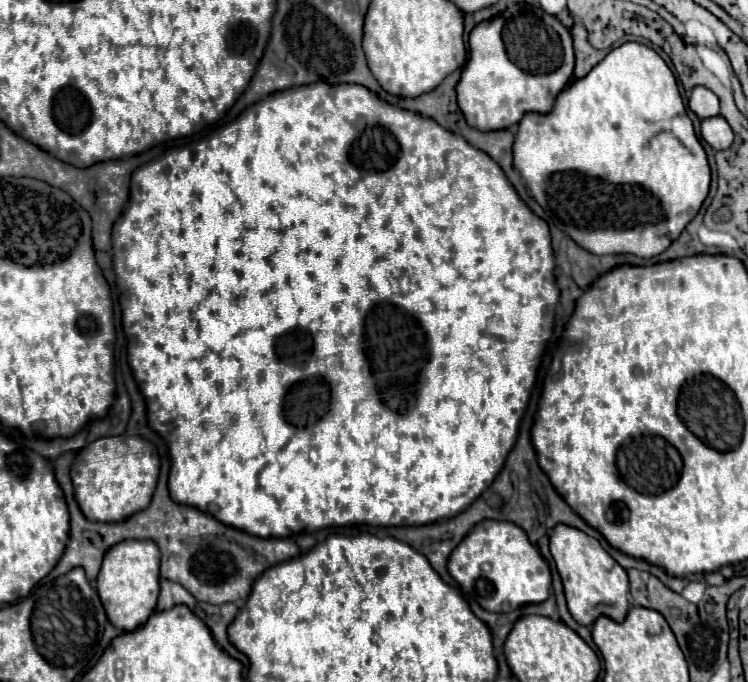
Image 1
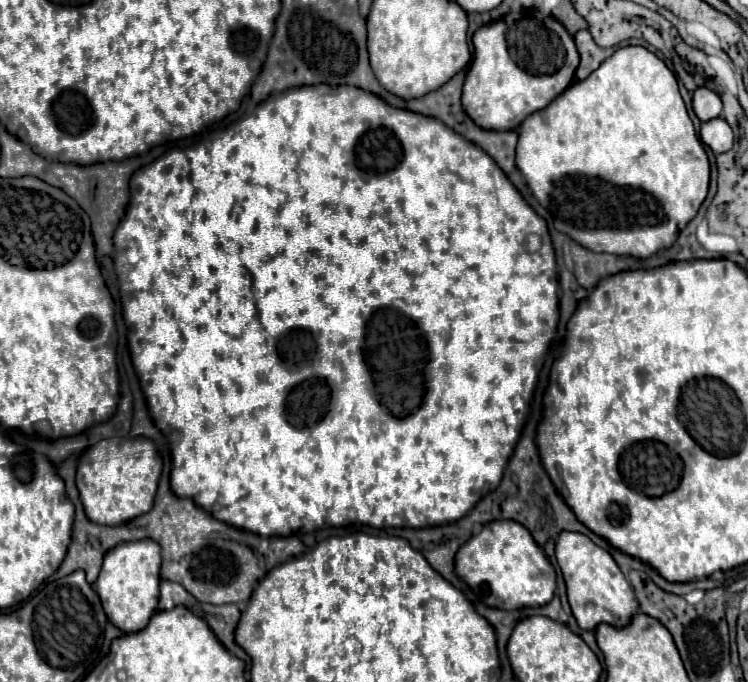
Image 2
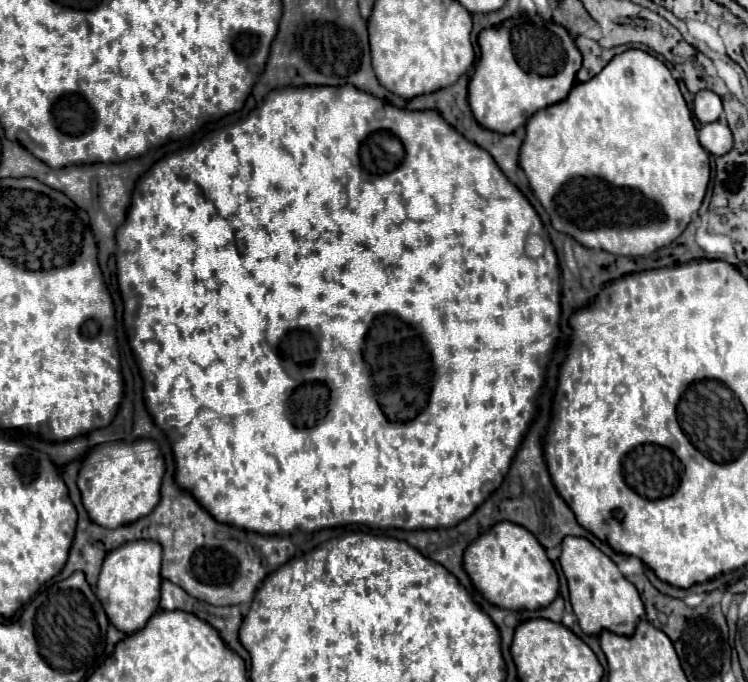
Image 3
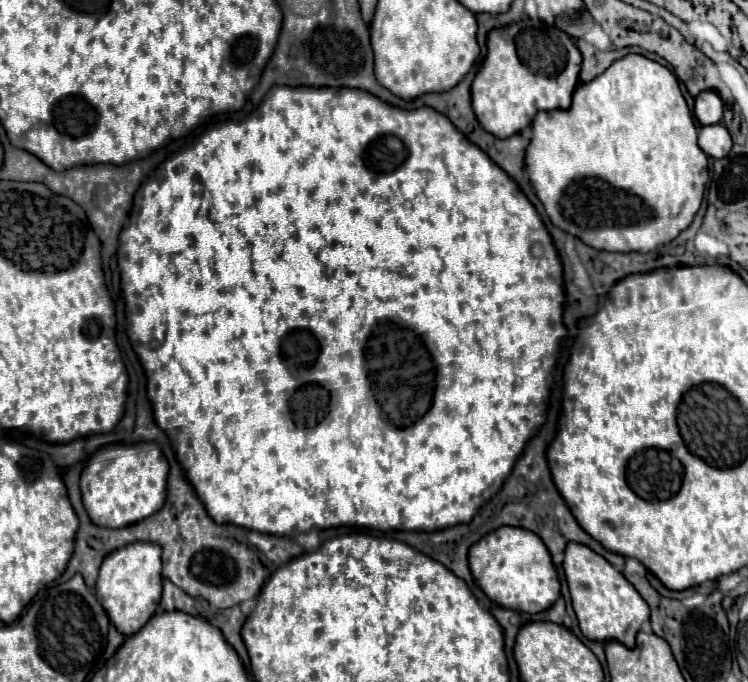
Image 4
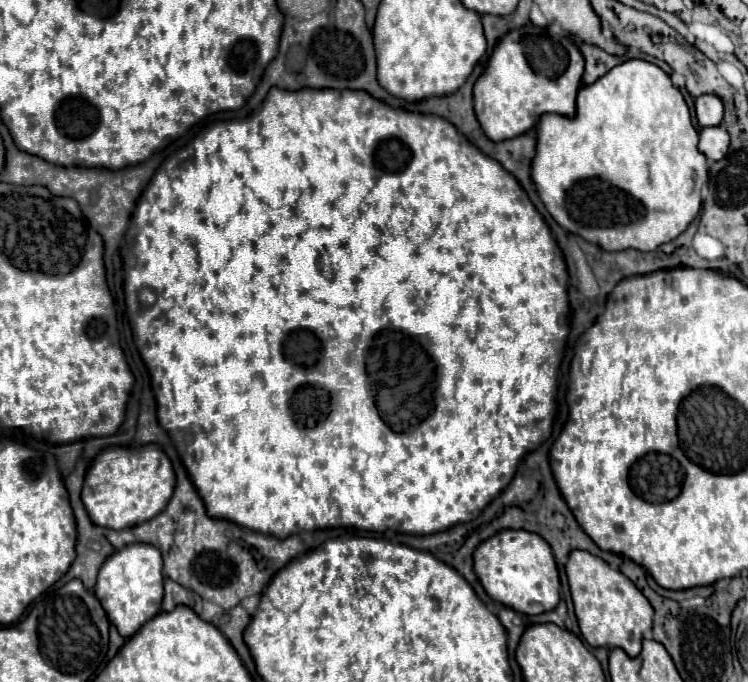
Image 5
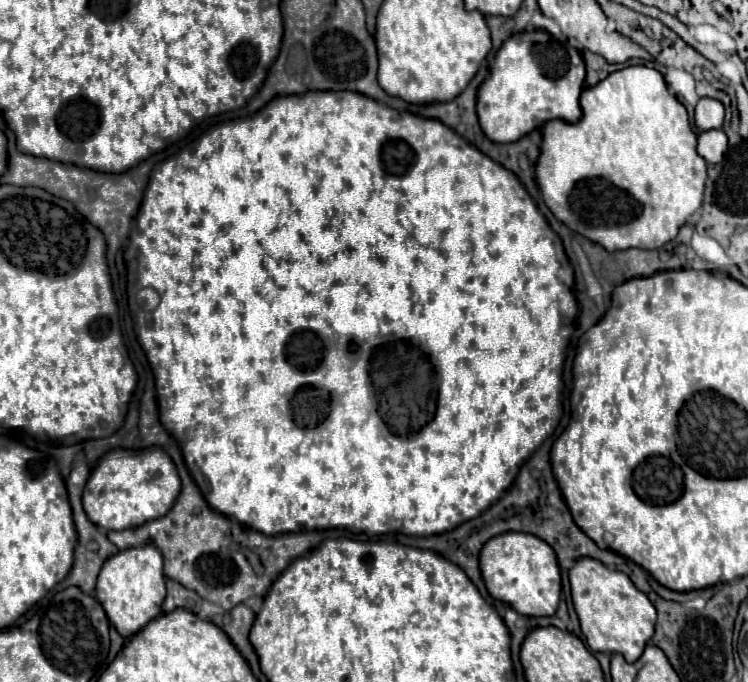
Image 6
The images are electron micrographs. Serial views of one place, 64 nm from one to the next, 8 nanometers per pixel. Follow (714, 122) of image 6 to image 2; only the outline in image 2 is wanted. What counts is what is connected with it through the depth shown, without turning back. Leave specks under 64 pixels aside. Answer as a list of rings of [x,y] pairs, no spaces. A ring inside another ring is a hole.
[[[698,88],[694,92],[692,108],[694,108],[696,116],[700,118],[700,122],[708,122],[708,120],[722,116],[722,100],[710,88]]]

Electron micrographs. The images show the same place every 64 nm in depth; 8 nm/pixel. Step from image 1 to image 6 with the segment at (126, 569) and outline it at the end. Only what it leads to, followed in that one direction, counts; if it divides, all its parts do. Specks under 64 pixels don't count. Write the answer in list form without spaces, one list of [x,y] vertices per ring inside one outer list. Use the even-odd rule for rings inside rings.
[[[154,546],[128,548],[104,562],[98,574],[94,596],[120,636],[134,636],[140,632],[140,628],[144,628],[144,624],[162,614],[162,602],[166,596],[166,578],[162,566],[162,554]]]

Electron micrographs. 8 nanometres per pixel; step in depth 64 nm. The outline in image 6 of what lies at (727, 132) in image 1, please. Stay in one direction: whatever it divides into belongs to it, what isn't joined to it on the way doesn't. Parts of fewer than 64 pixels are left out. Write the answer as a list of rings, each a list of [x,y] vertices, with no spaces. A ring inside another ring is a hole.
[[[708,130],[698,134],[698,154],[706,162],[710,164],[722,162],[726,148],[728,148],[728,138],[724,136],[722,130]]]

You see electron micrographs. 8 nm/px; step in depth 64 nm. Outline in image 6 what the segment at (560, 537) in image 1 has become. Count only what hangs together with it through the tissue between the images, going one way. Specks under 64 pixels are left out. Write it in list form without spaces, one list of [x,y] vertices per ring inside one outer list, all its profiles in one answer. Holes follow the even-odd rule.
[[[582,558],[570,570],[572,600],[580,618],[582,632],[594,652],[622,654],[628,662],[636,662],[650,638],[654,636],[656,608],[632,580],[618,570],[608,570],[594,558]]]

